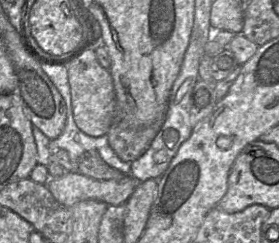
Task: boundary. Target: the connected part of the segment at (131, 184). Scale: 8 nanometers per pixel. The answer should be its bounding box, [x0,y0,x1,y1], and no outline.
[46,171,137,207]

